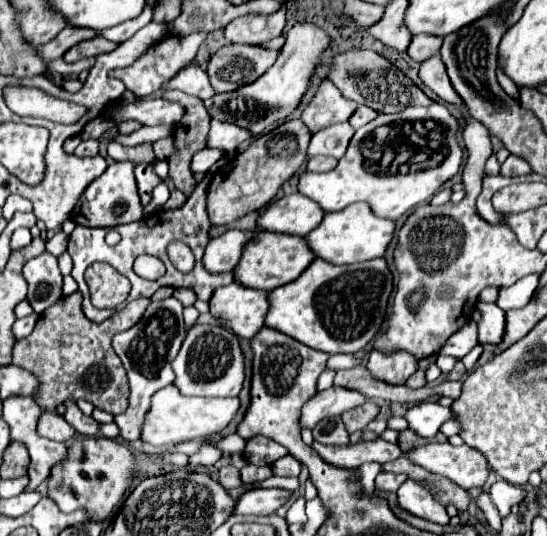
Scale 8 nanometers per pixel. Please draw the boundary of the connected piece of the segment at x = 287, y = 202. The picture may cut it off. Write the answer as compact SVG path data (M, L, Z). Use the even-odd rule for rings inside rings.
M302 193L284 195L272 201L258 217L258 225L272 233L306 235L322 223L324 211L316 201Z

